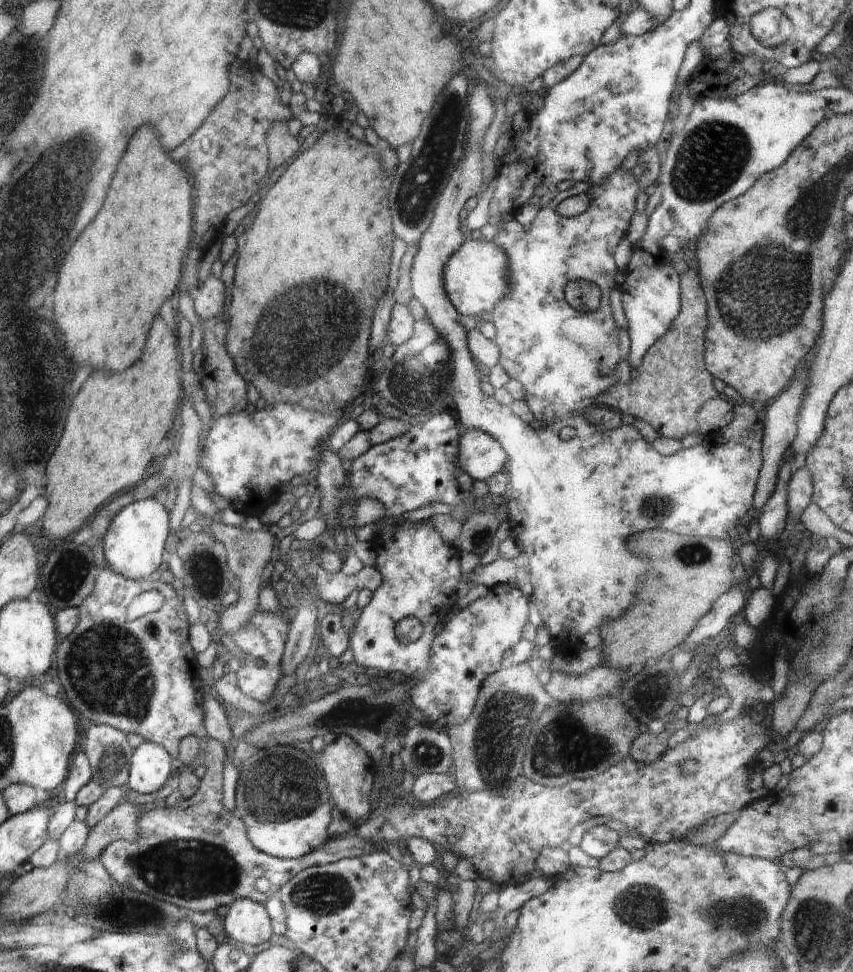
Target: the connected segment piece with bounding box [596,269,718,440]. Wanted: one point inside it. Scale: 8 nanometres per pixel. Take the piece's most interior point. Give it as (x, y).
(669, 403)

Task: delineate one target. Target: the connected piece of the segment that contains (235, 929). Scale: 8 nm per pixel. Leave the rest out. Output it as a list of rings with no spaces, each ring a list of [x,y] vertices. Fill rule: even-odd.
[[[236,899],[229,907],[222,924],[230,938],[252,946],[268,942],[273,932],[265,905],[250,899]]]

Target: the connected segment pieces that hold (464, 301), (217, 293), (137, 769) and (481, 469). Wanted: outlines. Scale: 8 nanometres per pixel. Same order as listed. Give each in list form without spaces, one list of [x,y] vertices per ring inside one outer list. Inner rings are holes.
[[[468,238],[447,261],[443,285],[460,315],[477,317],[482,312],[491,313],[511,293],[510,273],[509,258],[502,245]]]
[[[209,276],[201,286],[192,289],[190,293],[194,300],[194,310],[201,321],[220,317],[225,309],[225,292],[222,280],[213,276]]]
[[[145,741],[134,749],[132,761],[128,788],[133,788],[140,794],[148,794],[164,787],[168,775],[177,765],[162,745],[150,741]]]
[[[468,429],[459,438],[458,454],[461,469],[464,469],[474,481],[485,481],[506,469],[507,454],[500,443],[478,429]]]

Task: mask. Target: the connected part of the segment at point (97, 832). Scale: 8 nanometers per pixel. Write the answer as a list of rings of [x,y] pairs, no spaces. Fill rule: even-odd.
[[[118,803],[96,826],[90,829],[85,842],[84,857],[92,860],[102,855],[104,848],[114,840],[135,842],[138,838],[138,818],[141,817],[142,805]]]

